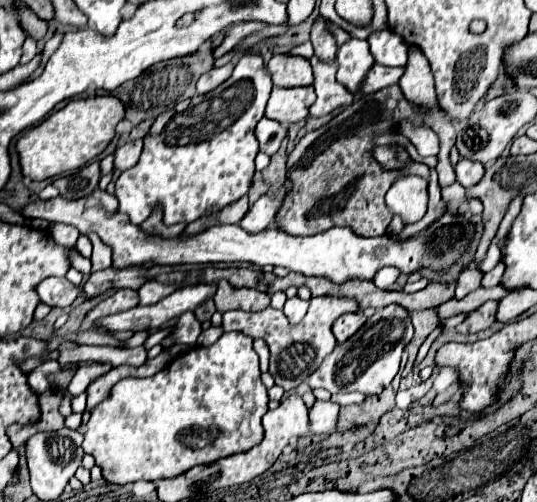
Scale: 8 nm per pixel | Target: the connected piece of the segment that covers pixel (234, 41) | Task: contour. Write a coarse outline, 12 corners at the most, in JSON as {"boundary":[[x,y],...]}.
{"boundary":[[243,21],[232,25],[215,49],[215,59],[232,50],[247,35],[269,24]]}

